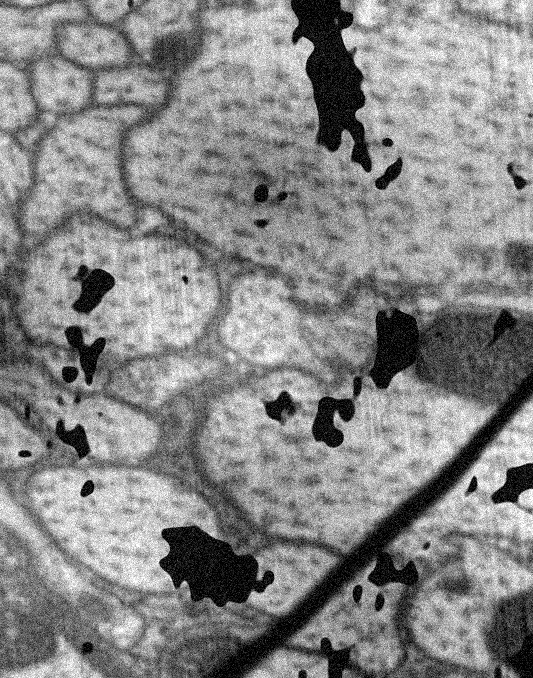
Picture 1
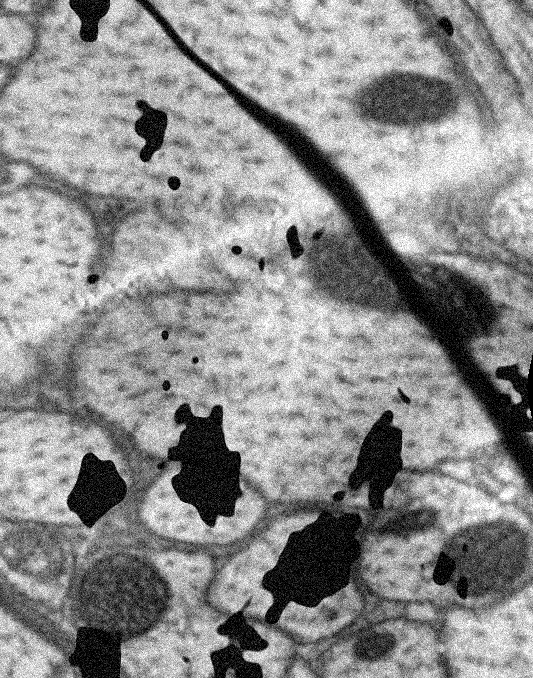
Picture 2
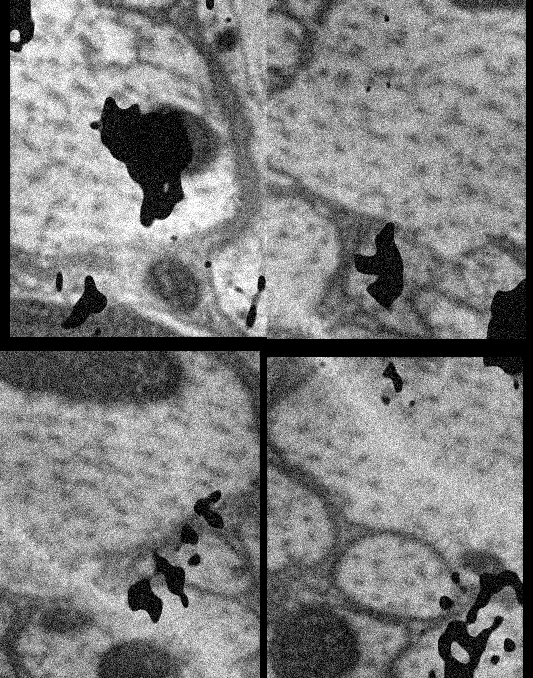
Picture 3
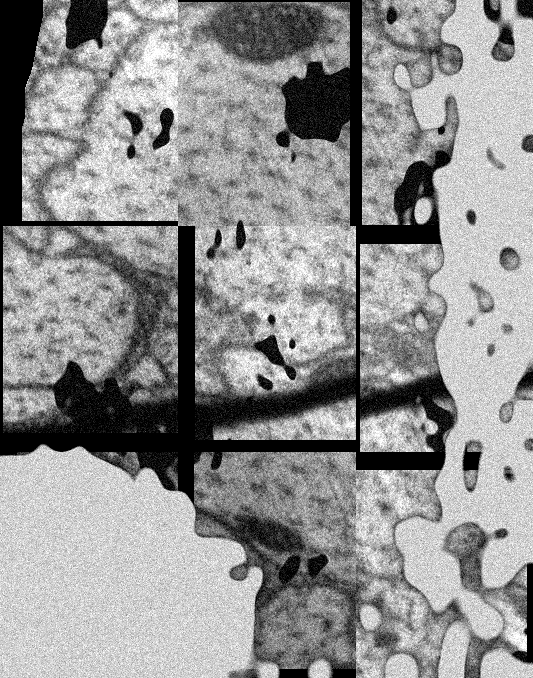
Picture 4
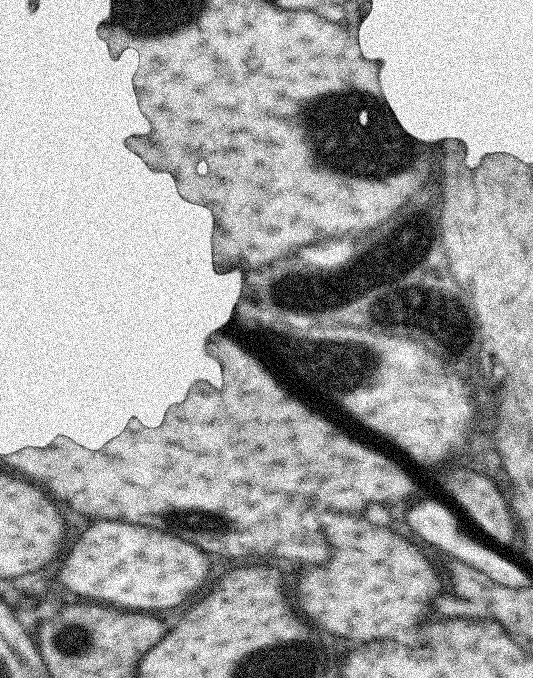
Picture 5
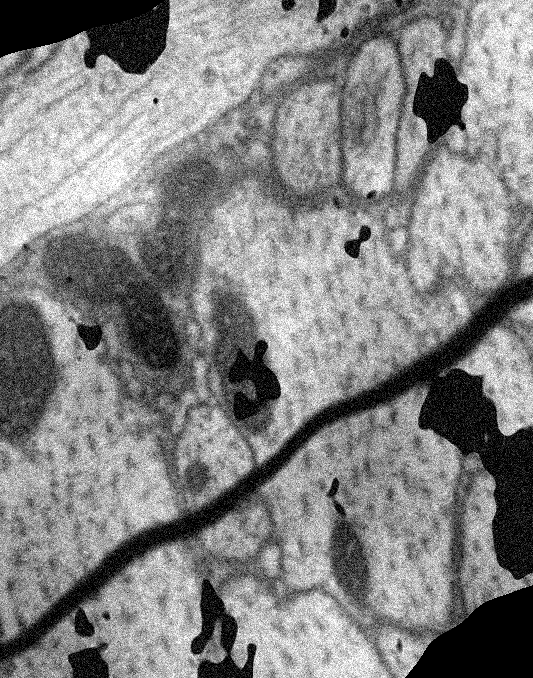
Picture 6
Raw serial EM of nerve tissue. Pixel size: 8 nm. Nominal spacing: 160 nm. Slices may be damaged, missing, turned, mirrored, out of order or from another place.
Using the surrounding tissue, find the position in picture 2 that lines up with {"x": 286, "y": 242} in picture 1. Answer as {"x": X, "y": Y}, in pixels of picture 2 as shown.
{"x": 191, "y": 183}

